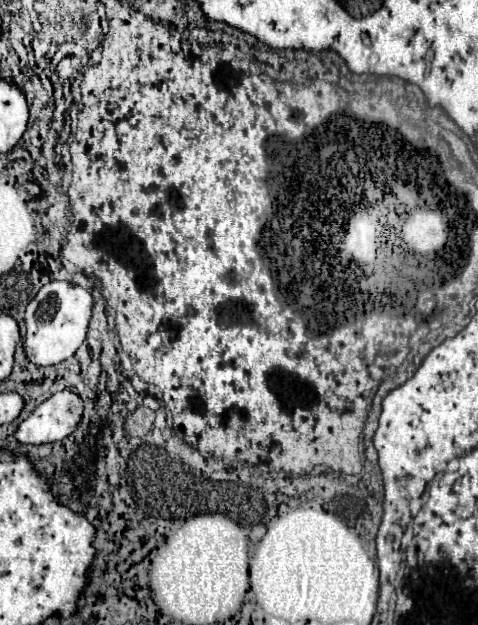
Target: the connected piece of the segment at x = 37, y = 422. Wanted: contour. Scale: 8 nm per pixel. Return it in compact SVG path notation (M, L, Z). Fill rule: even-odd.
M62 390L44 400L16 430L16 440L24 444L58 442L70 436L82 420L84 402L78 394Z

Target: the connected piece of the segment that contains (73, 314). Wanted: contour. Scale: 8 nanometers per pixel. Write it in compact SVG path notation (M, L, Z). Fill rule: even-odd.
M52 280L40 288L34 300L26 306L26 340L24 352L30 362L38 366L52 366L68 360L86 338L90 322L90 306L94 306L92 294L66 280Z

